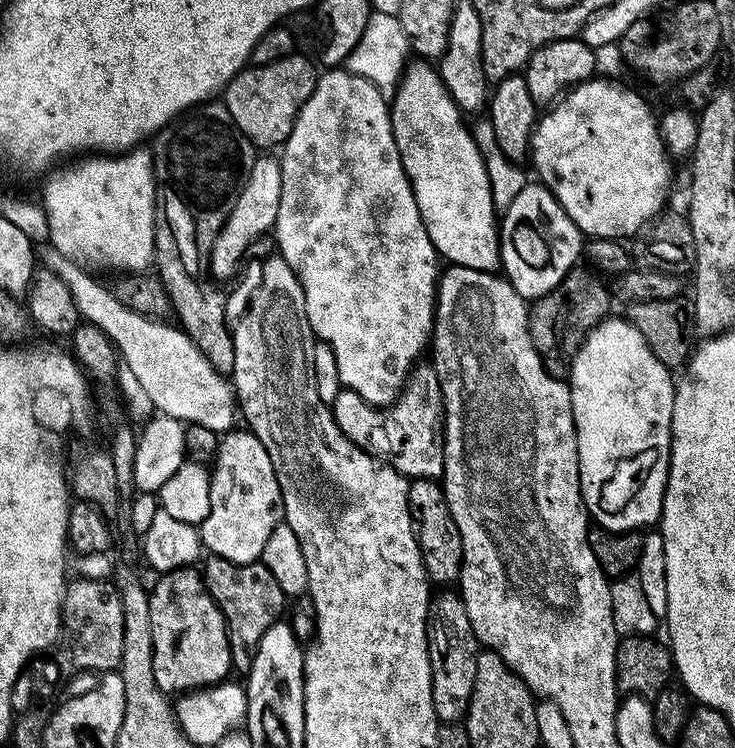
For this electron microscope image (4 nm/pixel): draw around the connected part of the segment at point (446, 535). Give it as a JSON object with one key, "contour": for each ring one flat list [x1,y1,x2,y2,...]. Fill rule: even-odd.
{"contour":[[415,477,408,486,407,502,412,515,412,526,416,529,416,541,422,554,424,573,433,585,455,585,460,579,462,538,458,534,458,526,454,526,450,506,445,502,443,487,436,480]]}

